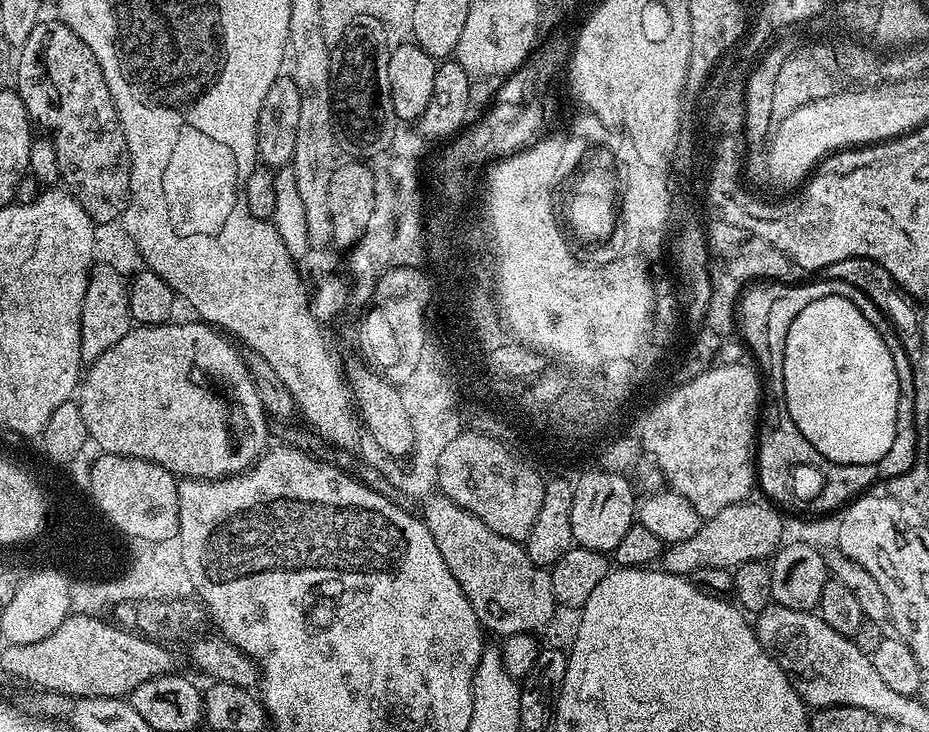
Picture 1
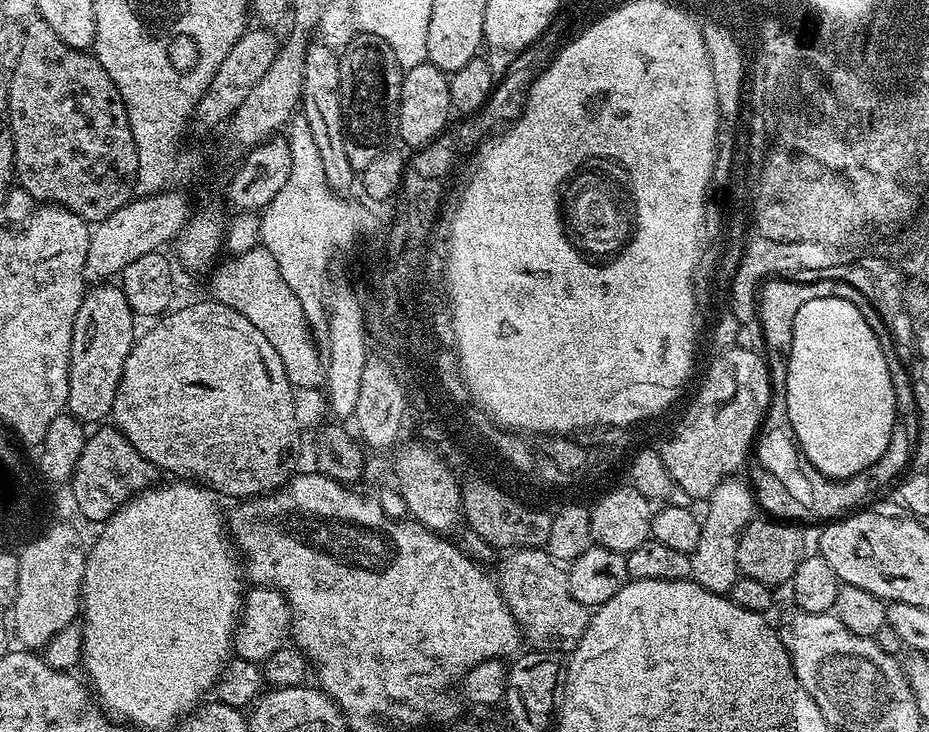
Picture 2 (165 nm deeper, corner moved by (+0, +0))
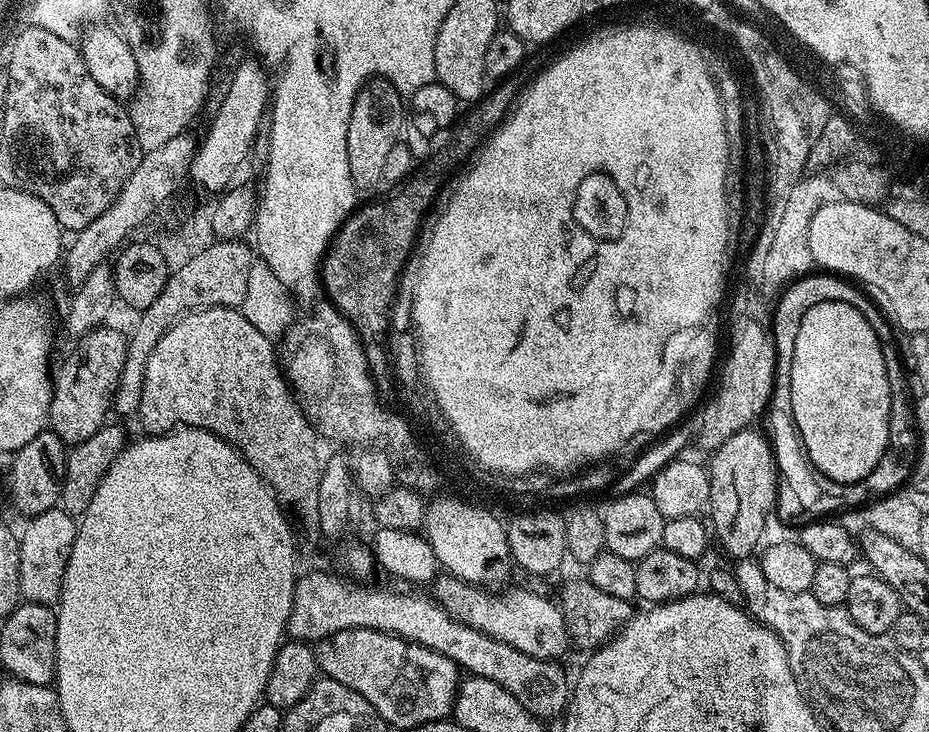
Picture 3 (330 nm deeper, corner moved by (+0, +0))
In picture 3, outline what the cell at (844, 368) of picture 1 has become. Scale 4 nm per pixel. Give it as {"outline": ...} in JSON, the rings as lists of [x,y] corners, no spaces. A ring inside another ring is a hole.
{"outline":[[[827,300],[806,310],[806,318],[802,318],[802,326],[798,326],[798,342],[794,345],[790,402],[800,442],[809,463],[821,477],[829,476],[832,484],[854,485],[878,466],[878,458],[882,458],[888,448],[890,388],[878,338],[874,330],[870,330],[870,322],[866,322],[854,306],[841,300]]]}

